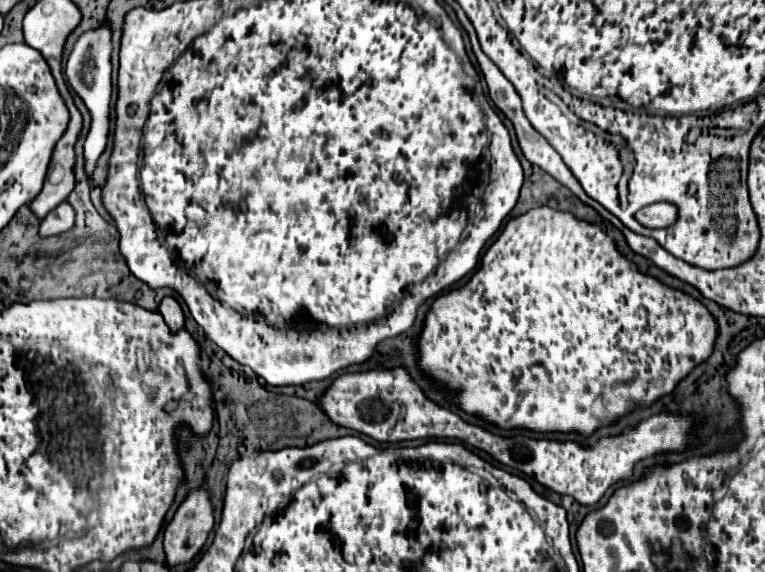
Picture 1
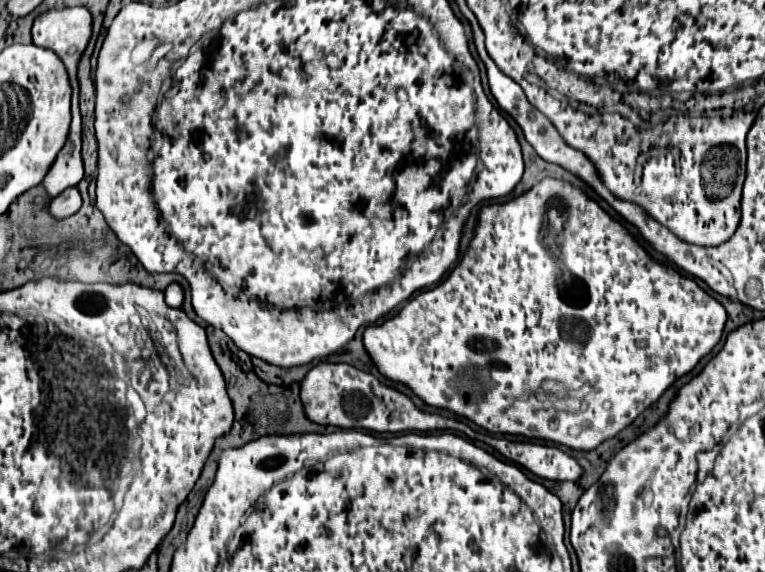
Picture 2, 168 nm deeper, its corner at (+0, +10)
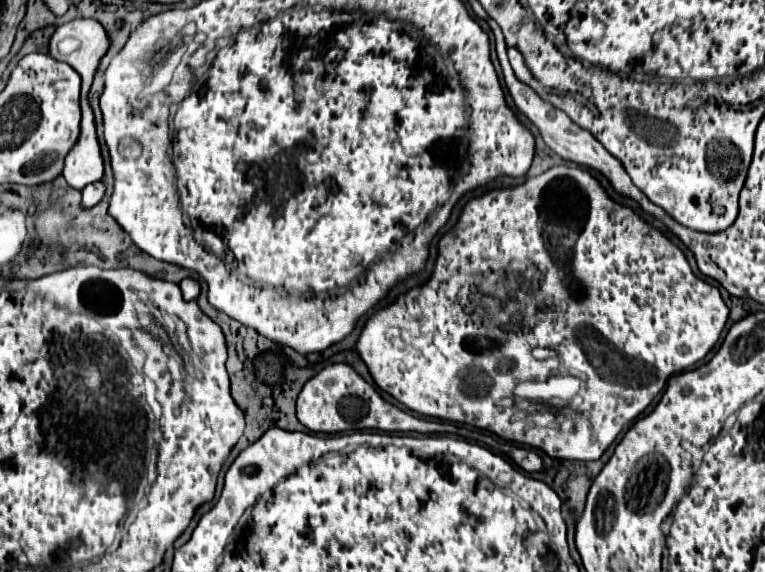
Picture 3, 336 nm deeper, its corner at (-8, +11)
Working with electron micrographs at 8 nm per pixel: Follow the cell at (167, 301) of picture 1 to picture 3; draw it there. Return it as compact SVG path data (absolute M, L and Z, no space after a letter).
M186 278L180 282L180 288L182 288L182 294L186 300L196 300L198 294L200 294L200 284L194 280L194 278Z

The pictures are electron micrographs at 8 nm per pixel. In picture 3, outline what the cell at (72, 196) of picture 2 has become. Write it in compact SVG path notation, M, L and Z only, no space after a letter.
M102 180L92 182L90 186L86 186L86 188L82 190L82 204L84 204L86 208L96 206L96 204L104 198L104 194L106 194L106 186L104 186L104 182L102 182Z

